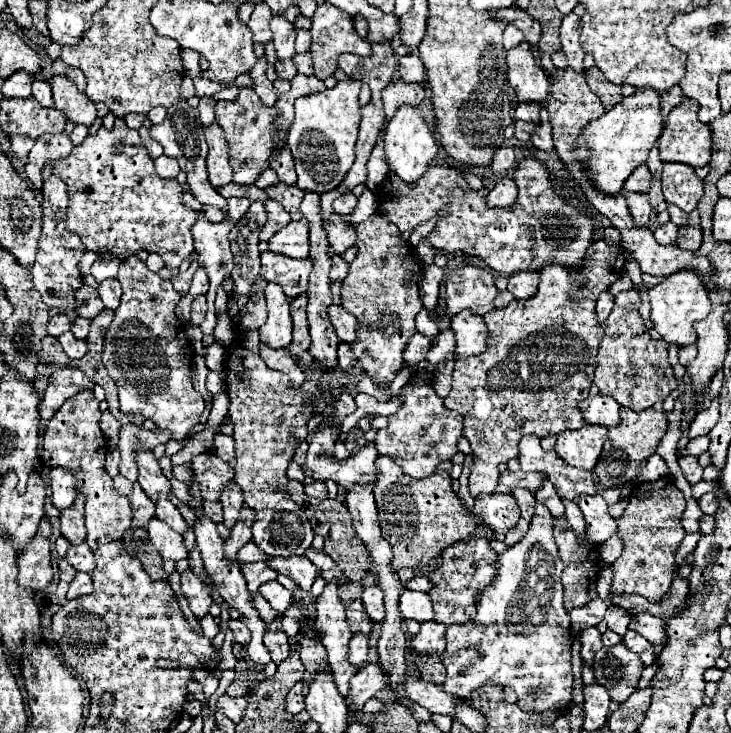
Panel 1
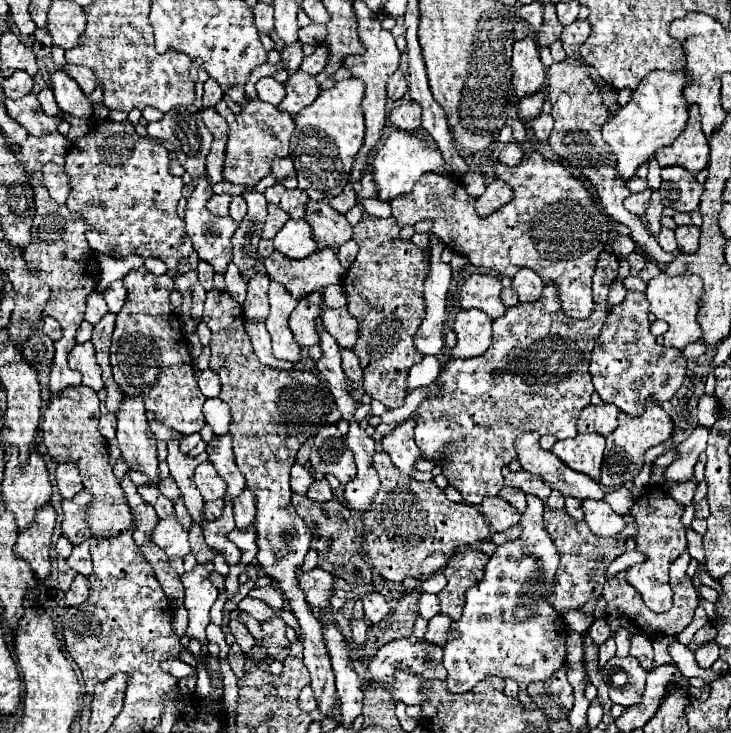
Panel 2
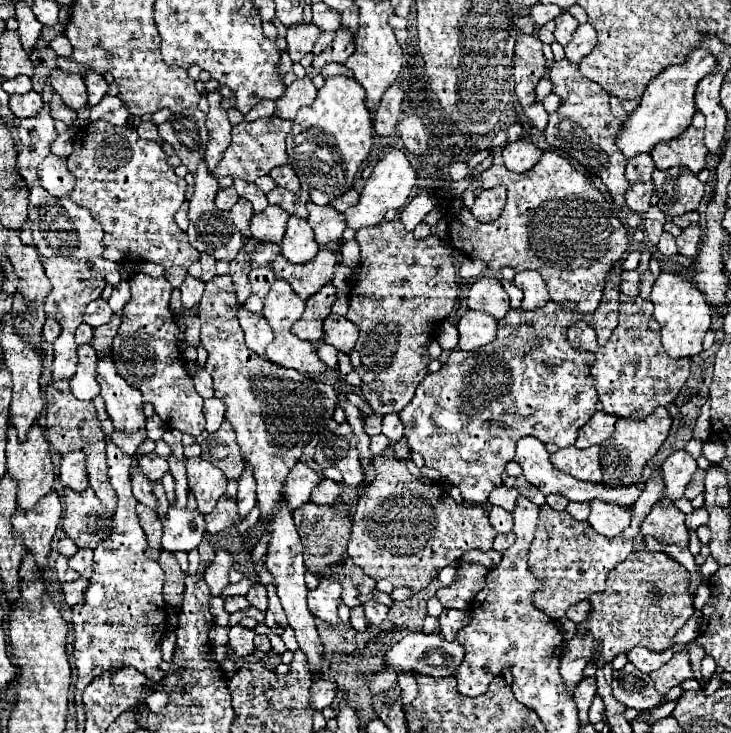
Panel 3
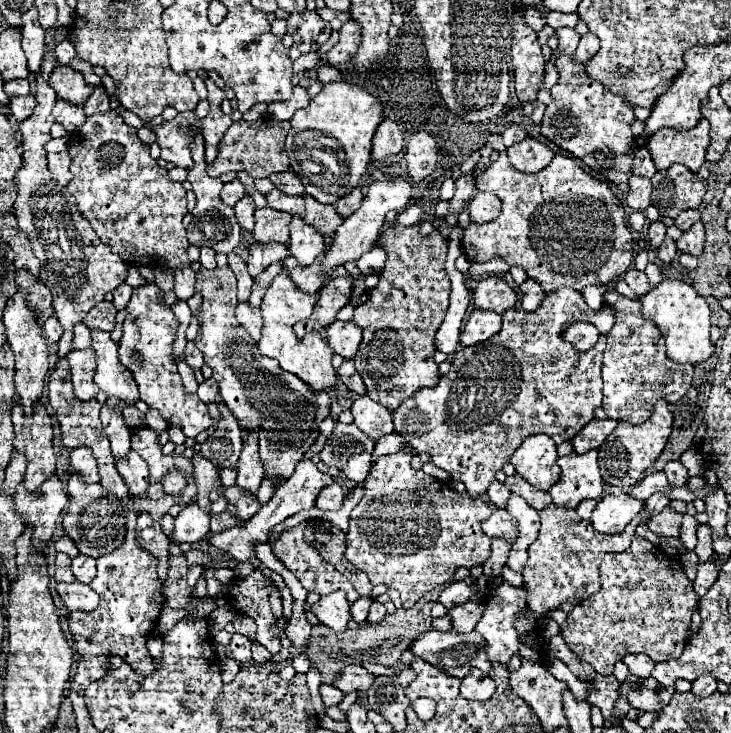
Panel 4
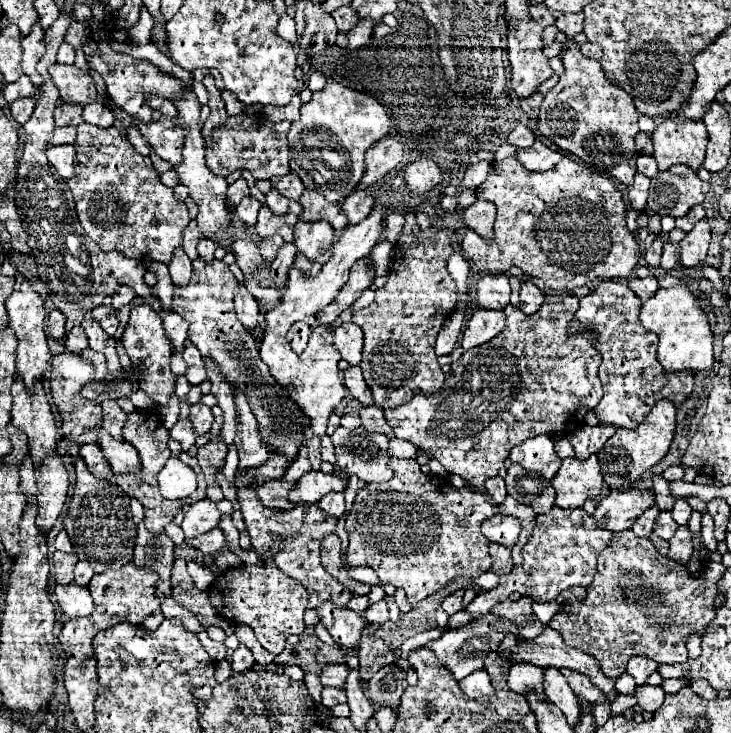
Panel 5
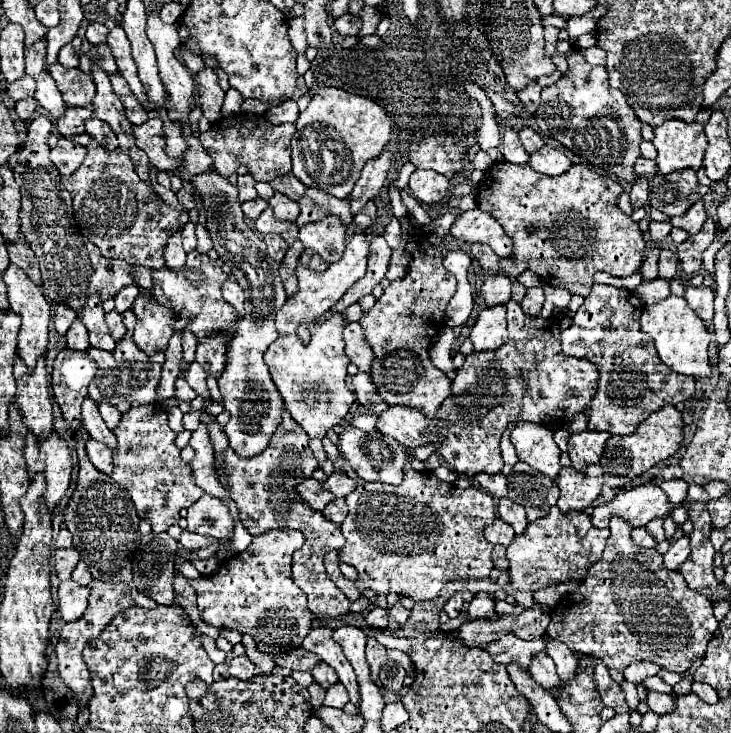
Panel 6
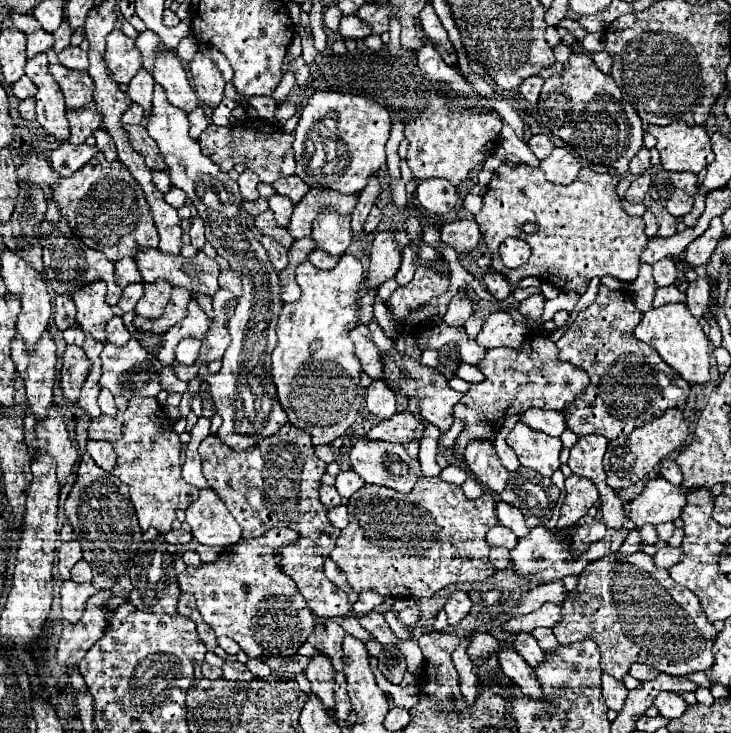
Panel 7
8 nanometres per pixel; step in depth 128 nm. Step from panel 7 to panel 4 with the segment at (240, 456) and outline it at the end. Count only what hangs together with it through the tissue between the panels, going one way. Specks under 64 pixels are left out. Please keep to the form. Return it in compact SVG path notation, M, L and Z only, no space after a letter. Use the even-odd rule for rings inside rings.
M302 522L302 524L298 524L298 526L294 526L294 528L284 530L284 532L280 534L280 538L272 542L272 550L274 550L274 554L278 556L278 560L284 562L284 566L302 582L302 586L304 586L306 590L314 590L314 592L318 592L320 596L323 596L327 595L328 592L334 592L334 590L342 588L342 590L346 592L348 604L356 602L356 600L360 598L360 594L356 592L356 588L352 588L352 584L350 584L332 564L324 562L322 556L320 556L314 548L310 548L312 540L314 540L312 526L308 526L306 522Z

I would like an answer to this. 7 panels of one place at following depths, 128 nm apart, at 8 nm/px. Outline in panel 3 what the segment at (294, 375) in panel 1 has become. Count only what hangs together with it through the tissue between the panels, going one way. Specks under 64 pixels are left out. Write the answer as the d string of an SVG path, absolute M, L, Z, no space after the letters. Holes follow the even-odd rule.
M246 308L238 310L240 326L246 334L246 346L260 356L266 356L266 346L272 342L272 328L262 314L252 314Z

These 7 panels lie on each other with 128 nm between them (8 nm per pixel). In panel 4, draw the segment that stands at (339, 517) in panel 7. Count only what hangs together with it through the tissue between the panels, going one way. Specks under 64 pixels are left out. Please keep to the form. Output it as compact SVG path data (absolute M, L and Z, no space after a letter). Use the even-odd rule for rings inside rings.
M334 482L334 484L330 484L328 488L324 488L320 492L320 496L316 498L316 506L322 508L322 510L338 510L342 506L342 500L344 500L344 492Z

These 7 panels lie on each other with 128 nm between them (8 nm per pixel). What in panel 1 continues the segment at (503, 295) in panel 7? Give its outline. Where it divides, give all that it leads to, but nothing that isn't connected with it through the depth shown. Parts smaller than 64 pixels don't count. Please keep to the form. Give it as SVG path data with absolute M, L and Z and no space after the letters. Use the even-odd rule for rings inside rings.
M460 266L448 272L448 280L444 282L444 290L446 290L446 314L448 316L456 316L462 310L470 310L474 314L484 316L486 312L490 312L494 308L494 298L498 294L498 288L494 286L494 276L478 266Z

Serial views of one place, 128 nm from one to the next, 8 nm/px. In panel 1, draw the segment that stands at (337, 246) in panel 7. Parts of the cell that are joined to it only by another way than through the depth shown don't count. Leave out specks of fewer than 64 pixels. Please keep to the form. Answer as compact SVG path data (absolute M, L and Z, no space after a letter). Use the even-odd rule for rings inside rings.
M292 220L288 226L284 226L280 232L276 232L268 248L276 254L284 254L290 258L308 258L310 242L308 242L308 222L302 220Z

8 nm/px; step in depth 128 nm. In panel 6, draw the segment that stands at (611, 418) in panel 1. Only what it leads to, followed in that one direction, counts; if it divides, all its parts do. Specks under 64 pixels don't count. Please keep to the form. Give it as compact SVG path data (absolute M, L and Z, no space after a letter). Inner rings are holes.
M584 430L580 434L572 434L568 440L568 454L572 458L572 466L580 472L588 464L598 462L608 438L610 438L610 432Z

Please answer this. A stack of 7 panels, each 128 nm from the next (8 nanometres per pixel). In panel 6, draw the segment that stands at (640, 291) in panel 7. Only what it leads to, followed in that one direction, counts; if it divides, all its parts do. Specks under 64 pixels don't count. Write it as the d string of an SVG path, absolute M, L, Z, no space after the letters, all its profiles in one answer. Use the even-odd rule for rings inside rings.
M654 248L654 250L650 250L646 254L646 260L644 260L642 270L640 270L640 274L642 274L644 280L652 280L652 278L658 276L658 254L660 254L658 248Z

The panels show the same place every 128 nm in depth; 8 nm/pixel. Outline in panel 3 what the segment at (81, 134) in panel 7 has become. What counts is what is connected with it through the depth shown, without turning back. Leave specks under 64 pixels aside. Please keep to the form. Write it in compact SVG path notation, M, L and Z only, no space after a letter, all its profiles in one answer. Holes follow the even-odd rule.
M52 92L52 98L50 98L50 116L54 120L62 120L68 126L72 126L76 122L76 112L72 112L70 108L66 108L64 102L60 100L60 96L56 92Z

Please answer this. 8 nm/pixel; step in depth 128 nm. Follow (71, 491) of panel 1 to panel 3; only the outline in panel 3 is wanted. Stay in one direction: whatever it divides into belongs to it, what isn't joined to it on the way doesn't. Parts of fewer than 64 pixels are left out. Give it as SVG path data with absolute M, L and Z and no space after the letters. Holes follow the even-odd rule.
M72 452L62 456L60 462L60 482L66 488L72 488L76 492L82 492L88 488L88 478L86 478L86 464L84 464L84 454L82 452Z

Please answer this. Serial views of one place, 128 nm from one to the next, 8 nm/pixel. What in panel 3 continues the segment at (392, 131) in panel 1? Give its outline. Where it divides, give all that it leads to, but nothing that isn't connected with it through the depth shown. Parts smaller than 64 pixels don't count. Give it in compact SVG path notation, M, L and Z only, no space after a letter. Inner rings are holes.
M390 148L378 160L378 164L372 170L372 176L366 180L360 202L354 208L348 208L348 212L344 212L344 216L348 220L348 226L358 230L358 228L364 228L364 226L378 224L390 208L400 208L408 202L414 184L416 184L416 170L412 168L406 152L402 152L398 148Z

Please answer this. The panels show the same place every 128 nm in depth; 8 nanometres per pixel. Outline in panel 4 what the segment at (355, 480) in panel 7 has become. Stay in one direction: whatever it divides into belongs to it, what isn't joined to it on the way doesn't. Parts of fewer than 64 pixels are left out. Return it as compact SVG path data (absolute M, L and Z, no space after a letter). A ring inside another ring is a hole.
M300 460L300 464L296 464L294 474L292 474L284 484L278 486L278 490L274 492L272 500L270 500L266 506L262 506L256 516L252 516L246 524L234 526L234 528L230 528L230 530L226 530L226 532L220 532L220 534L208 534L206 538L210 540L212 546L230 552L238 562L248 562L248 564L252 564L252 566L258 570L262 562L258 560L254 548L256 548L258 544L266 542L266 534L268 534L276 524L280 524L282 520L286 520L288 516L292 516L292 514L296 514L296 512L302 512L302 510L312 508L312 506L314 506L314 500L316 500L316 496L318 496L318 492L320 492L324 486L332 484L332 482L334 482L334 478L328 476L328 474L322 474L322 472L314 466L312 460Z

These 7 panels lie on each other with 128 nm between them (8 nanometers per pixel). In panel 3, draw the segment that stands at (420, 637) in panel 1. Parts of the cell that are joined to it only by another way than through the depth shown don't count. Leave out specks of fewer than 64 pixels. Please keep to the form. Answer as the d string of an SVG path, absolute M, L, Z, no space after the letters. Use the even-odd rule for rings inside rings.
M444 610L442 614L440 614L440 618L438 618L438 622L440 622L440 636L444 638L444 640L454 640L454 634L460 630L460 628L464 628L464 624L468 624L468 620L470 620L470 612L468 610Z

